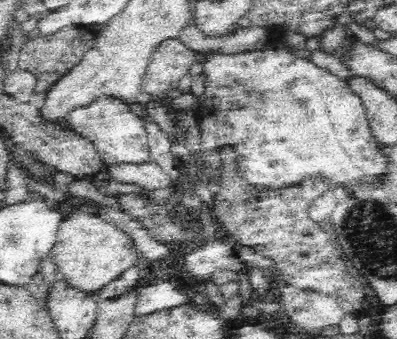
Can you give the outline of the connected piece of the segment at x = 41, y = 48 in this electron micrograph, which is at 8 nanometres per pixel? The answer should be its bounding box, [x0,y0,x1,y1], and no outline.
[17,26,97,98]

